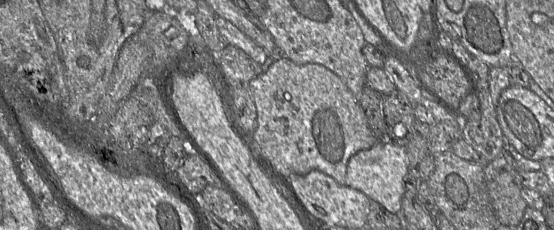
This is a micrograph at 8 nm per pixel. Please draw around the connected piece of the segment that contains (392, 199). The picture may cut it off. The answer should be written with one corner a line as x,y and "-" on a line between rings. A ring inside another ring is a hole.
379,140
371,148
358,151
349,158
346,168
346,185
363,192
369,199
378,202
384,212
400,213
407,175
406,147
390,141

